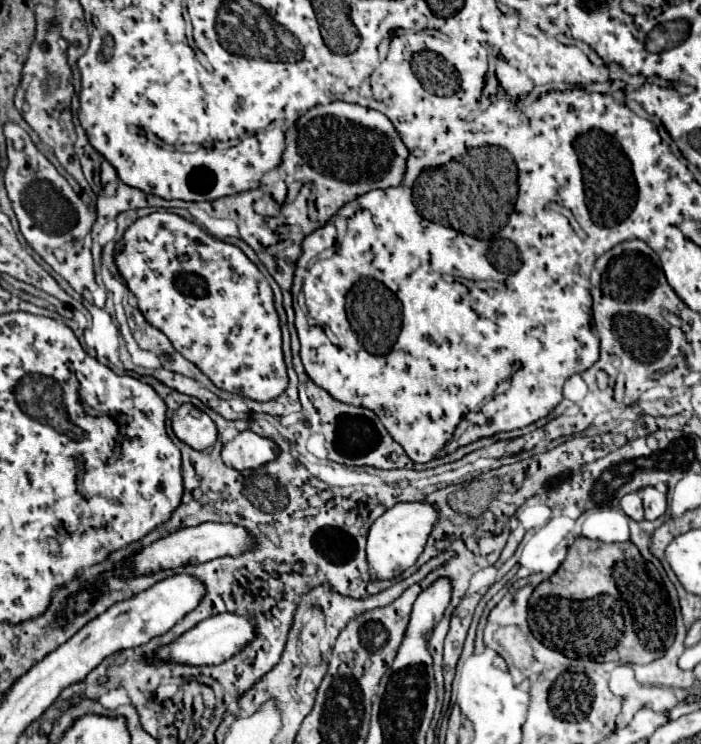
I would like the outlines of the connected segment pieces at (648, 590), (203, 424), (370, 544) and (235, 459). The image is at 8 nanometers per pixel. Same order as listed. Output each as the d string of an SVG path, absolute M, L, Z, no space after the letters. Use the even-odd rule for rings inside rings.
M575 538L559 570L535 588L527 622L547 648L595 662L649 664L661 658L675 634L673 608L657 568L631 542L601 544L589 538Z
M183 404L173 418L175 436L189 444L193 450L209 450L217 442L217 426L215 422L195 408L193 404Z
M401 502L379 516L367 536L367 562L377 580L391 580L411 568L425 548L425 542L437 522L437 510L425 502Z
M245 430L245 432L239 432L231 442L223 446L221 458L227 466L235 470L259 468L277 458L275 446L277 444L273 440L257 436L251 430Z

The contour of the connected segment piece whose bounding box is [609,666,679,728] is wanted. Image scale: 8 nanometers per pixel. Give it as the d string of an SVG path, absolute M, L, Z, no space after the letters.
M617 666L611 672L609 688L623 698L623 710L617 716L619 728L627 726L639 708L663 712L675 708L679 702L671 688L645 688L637 684L637 680L633 678L633 670L629 666Z

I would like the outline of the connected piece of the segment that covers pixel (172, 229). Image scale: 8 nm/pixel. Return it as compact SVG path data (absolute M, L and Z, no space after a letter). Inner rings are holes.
M153 212L127 228L123 240L115 248L115 266L137 298L137 306L145 320L161 330L171 340L173 348L193 362L217 388L257 402L269 402L285 392L287 370L273 292L265 276L241 248L203 232L197 224L177 214Z

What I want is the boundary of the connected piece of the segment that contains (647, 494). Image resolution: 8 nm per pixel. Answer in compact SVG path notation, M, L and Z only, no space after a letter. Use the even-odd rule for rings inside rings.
M651 486L641 490L641 500L643 500L643 510L645 510L645 520L657 520L667 510L667 496L657 492Z

